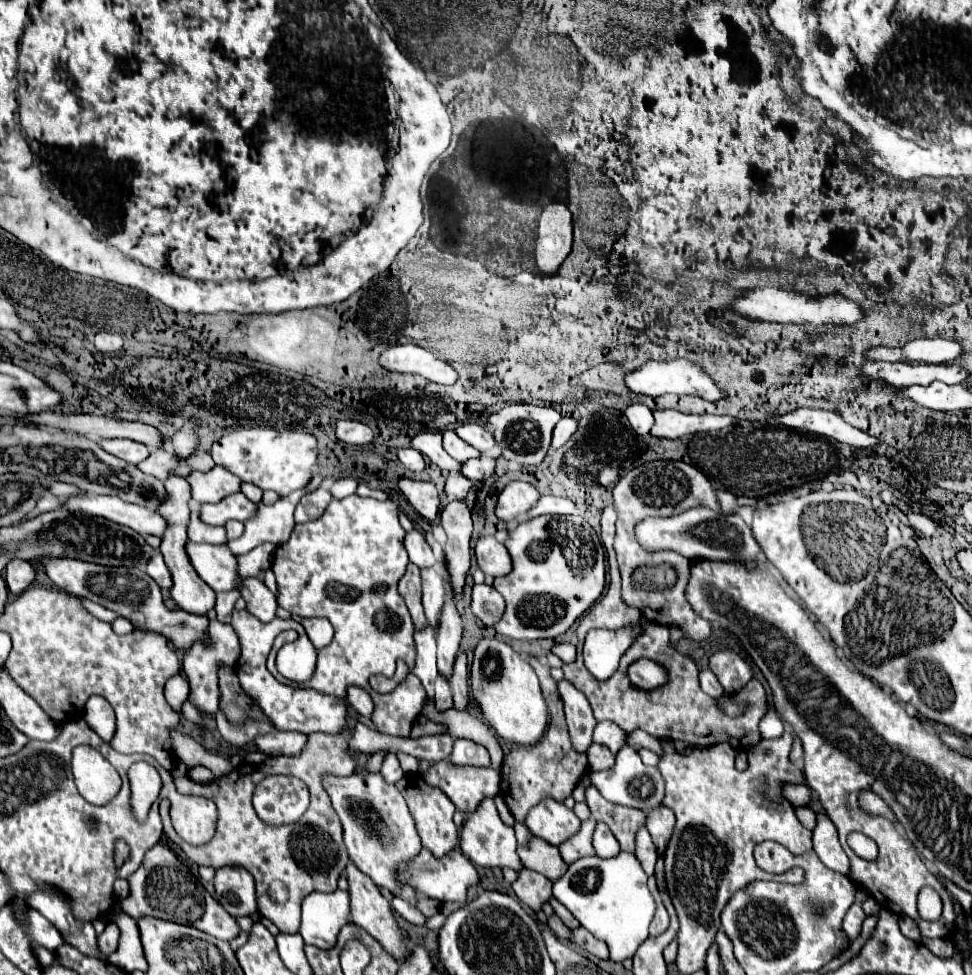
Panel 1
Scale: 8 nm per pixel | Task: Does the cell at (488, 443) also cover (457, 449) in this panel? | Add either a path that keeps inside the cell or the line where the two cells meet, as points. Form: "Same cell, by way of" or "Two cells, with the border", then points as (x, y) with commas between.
Two cells, with the border (454, 431), (459, 439), (464, 440), (464, 442), (473, 446), (482, 454)

